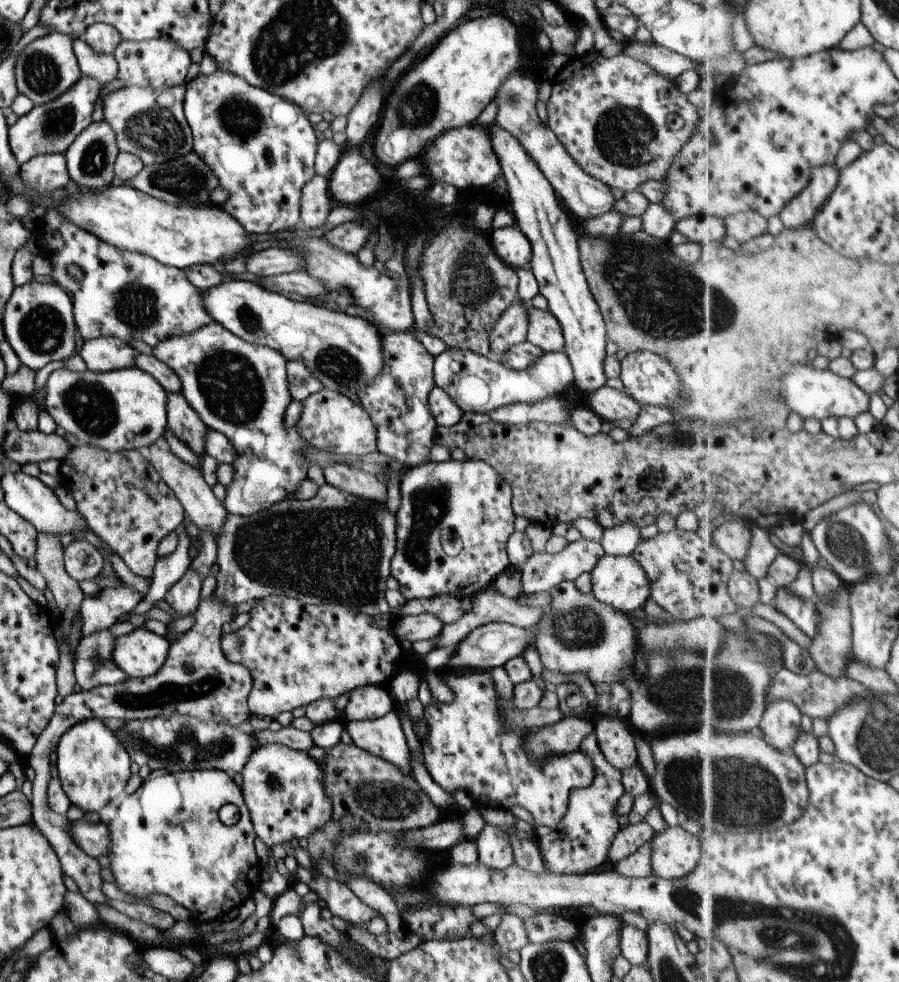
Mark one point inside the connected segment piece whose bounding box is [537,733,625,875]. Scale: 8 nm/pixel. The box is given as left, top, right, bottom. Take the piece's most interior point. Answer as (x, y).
(581, 842)

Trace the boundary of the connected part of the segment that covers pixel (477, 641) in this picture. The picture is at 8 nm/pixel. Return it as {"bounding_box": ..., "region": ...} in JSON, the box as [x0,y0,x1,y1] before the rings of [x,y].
{"bounding_box":[447,623,538,671],"region":[[[489,623],[470,632],[457,646],[457,652],[447,665],[449,670],[481,669],[491,671],[504,667],[511,659],[523,656],[529,645],[537,642],[538,626],[521,628],[509,623]]]}

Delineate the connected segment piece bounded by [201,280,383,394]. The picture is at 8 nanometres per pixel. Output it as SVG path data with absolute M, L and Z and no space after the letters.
M235 280L221 282L218 286L203 290L201 302L212 321L245 342L268 346L280 352L288 361L302 362L327 390L339 393L346 390L357 394L359 389L374 379L382 369L382 335L372 324L360 317L328 310L323 306L315 306L315 304L288 300L286 295L272 293L256 283Z

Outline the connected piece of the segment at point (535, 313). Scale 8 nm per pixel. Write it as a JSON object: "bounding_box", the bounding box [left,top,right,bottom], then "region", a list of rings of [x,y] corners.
{"bounding_box":[526,302,565,353],"region":[[[530,302],[526,308],[529,310],[527,341],[544,353],[565,351],[564,334],[556,318],[549,311],[534,308]]]}

